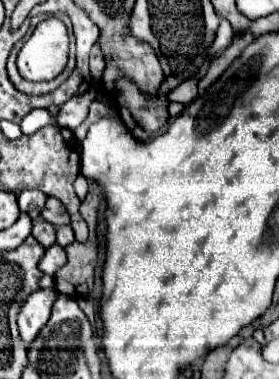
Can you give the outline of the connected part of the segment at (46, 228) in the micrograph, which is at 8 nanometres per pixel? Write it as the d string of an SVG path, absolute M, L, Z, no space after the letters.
M38 219L34 225L32 225L32 237L42 245L42 247L50 247L54 245L54 225L46 225L46 221Z

